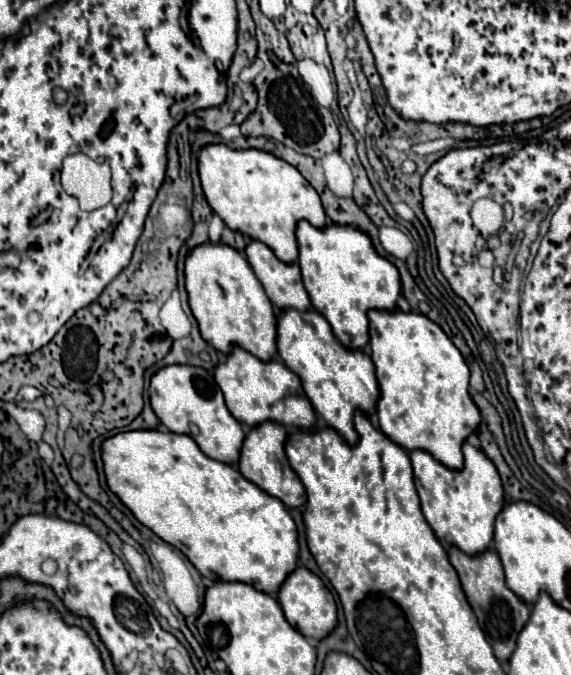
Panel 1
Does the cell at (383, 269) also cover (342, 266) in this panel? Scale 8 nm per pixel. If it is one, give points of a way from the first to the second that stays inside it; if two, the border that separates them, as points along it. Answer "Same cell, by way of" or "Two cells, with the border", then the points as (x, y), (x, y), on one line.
Same cell, by way of (363, 271)

